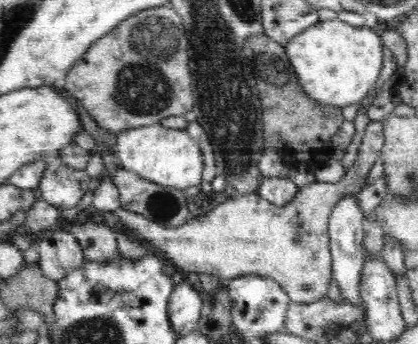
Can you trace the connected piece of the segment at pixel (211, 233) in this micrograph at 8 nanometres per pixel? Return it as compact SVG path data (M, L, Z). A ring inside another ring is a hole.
M382 116L381 119L376 121L371 121L365 128L365 133L362 138L362 142L358 148L358 159L356 159L355 163L353 164L350 169L348 169L348 173L344 173L344 176L341 179L338 179L336 183L320 183L314 182L310 183L309 185L304 186L303 188L299 189L297 195L290 201L287 205L278 206L268 202L266 199L259 197L257 193L252 194L244 194L244 195L237 195L224 199L220 202L215 208L214 211L210 211L210 213L197 218L192 218L189 222L179 225L178 227L170 227L164 224L157 223L152 219L146 219L142 215L138 215L136 213L132 213L120 207L116 209L113 213L118 217L118 223L126 229L126 231L130 231L130 233L134 233L134 235L140 235L142 239L146 239L146 241L150 241L152 243L152 247L154 249L158 249L160 253L164 253L172 263L176 263L180 269L186 269L186 271L194 271L194 273L207 273L207 274L216 274L220 278L224 280L231 280L232 278L238 276L262 276L262 277L269 277L272 278L277 284L280 284L280 287L287 291L289 298L292 302L296 302L298 304L308 304L312 301L318 301L320 298L327 297L328 295L328 287L330 287L330 281L332 281L333 273L331 268L331 251L329 250L329 220L333 210L337 207L337 204L344 198L349 195L349 193L358 193L366 187L366 177L368 177L368 173L372 170L372 166L376 163L381 157L381 151L385 143L384 139L384 132L382 131L382 123L381 120L384 120L385 116Z

